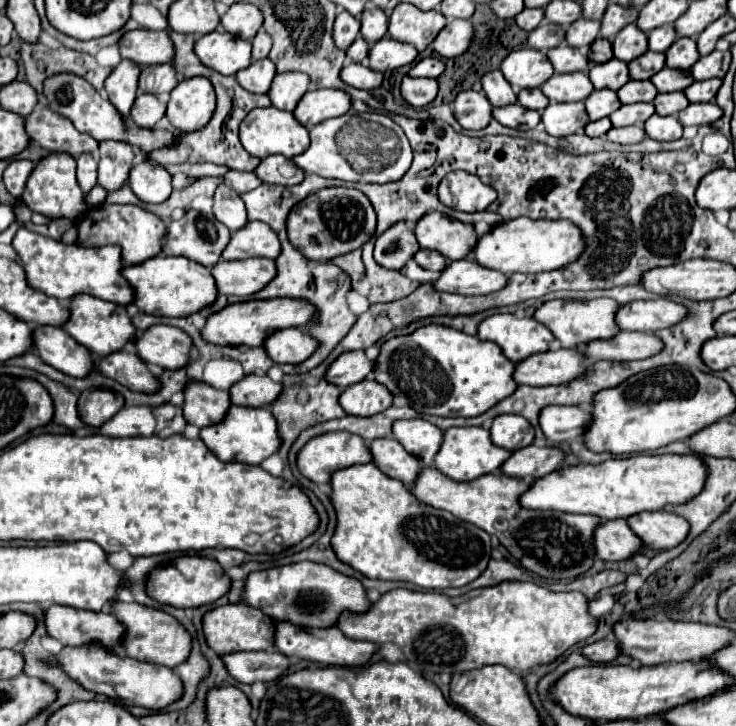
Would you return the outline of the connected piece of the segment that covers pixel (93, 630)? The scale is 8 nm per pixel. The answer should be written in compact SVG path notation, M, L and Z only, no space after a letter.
M70 606L44 608L44 626L62 646L80 646L100 642L106 648L118 648L124 630L110 612L88 612Z

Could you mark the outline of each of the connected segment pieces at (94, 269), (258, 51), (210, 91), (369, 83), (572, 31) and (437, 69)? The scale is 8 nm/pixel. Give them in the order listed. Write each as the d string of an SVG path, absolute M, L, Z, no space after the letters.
M20 228L12 240L12 248L16 250L20 264L26 270L26 280L34 290L42 290L46 296L58 300L70 300L76 294L90 294L120 306L128 306L132 302L132 288L122 278L122 262L120 262L120 246L102 246L102 248L82 248L78 244L66 246L48 236L36 234L28 228Z
M264 28L258 30L258 34L252 38L252 60L266 58L272 48L272 38L266 34Z
M196 76L196 78L182 80L170 92L166 118L174 130L186 134L206 126L214 110L216 110L214 86L210 86L208 78Z
M348 62L340 74L342 82L348 84L348 86L354 86L354 88L362 88L362 90L374 90L382 84L382 74L380 72L374 72L370 70L366 64L354 64L354 62Z
M578 18L576 22L570 24L566 32L566 44L586 50L598 38L598 32L600 32L600 22Z
M424 58L418 64L414 64L408 72L412 78L438 78L444 72L444 62L438 58Z

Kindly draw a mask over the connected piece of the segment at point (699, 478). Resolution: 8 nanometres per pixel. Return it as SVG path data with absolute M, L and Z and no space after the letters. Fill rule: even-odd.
M664 454L664 456L632 456L610 458L602 464L562 466L544 478L538 478L518 498L528 510L556 510L566 514L592 514L602 520L628 518L644 510L662 510L670 504L690 500L702 490L706 466L696 454Z

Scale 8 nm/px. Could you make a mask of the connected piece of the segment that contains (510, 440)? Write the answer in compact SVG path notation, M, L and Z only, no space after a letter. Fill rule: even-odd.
M502 414L502 416L492 420L490 436L492 436L492 442L496 446L506 448L506 450L512 452L512 450L518 450L518 448L524 448L524 446L532 444L534 428L522 416Z

